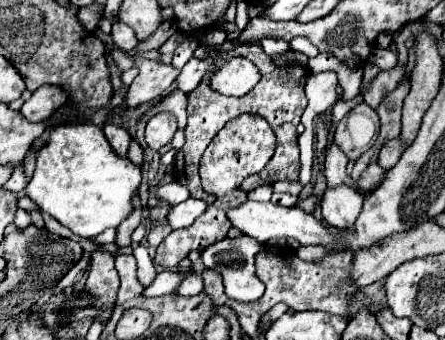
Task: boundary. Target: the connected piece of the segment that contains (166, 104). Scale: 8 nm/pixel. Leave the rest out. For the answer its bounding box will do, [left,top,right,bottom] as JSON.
[145,89,187,129]

